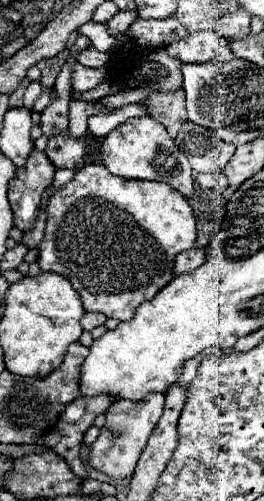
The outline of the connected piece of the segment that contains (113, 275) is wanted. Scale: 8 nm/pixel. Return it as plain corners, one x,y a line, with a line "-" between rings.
85,166
81,170
77,170
77,174
73,176
71,182
67,182
65,186
61,186
49,200
47,204
47,228
45,228
45,238
39,246
39,266
41,272
55,272
65,276
73,288
79,292
81,300
83,300
83,308
85,312
101,312
107,318
117,318
117,320
131,320
137,306
151,300
161,288
165,288
173,278
173,264
177,254
181,254
183,250
189,250
195,246
195,216
193,210
189,206
189,202
185,198
181,198
181,194
177,194
177,190
173,190
171,186
165,186
161,182
125,182
123,178
117,178
113,174
109,174
109,170
105,170
105,166

